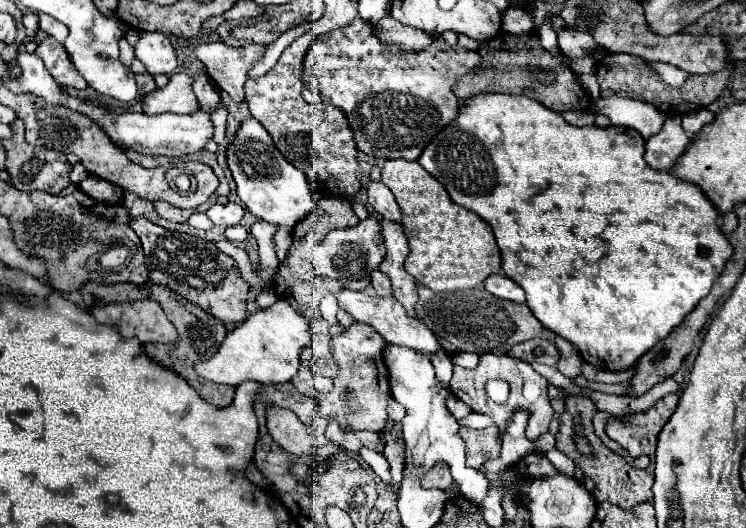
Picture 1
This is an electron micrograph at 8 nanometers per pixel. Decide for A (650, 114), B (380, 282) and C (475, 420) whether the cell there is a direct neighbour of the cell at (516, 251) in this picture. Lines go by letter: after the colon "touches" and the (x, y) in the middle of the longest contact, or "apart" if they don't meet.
A: touches (631, 128)
B: apart
C: apart

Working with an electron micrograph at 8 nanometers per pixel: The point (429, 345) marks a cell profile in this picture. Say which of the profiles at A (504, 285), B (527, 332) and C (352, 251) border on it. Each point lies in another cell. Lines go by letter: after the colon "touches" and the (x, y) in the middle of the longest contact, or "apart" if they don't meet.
A: apart
B: touches (426, 325)
C: touches (353, 290)

